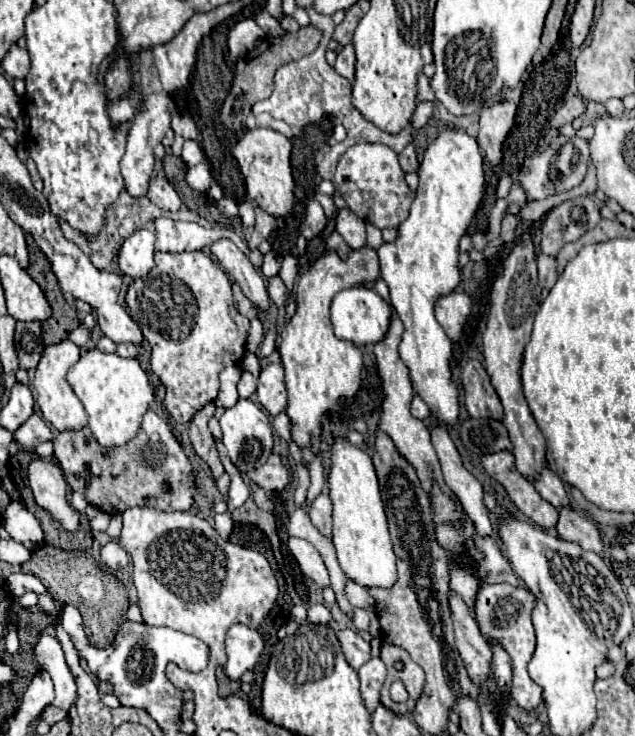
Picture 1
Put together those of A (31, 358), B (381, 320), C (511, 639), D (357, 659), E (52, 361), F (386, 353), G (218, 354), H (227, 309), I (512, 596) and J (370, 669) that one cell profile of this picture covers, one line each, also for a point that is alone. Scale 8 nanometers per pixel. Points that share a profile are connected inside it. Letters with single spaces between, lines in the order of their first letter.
A
B
C I
D
E
F
G H
J

